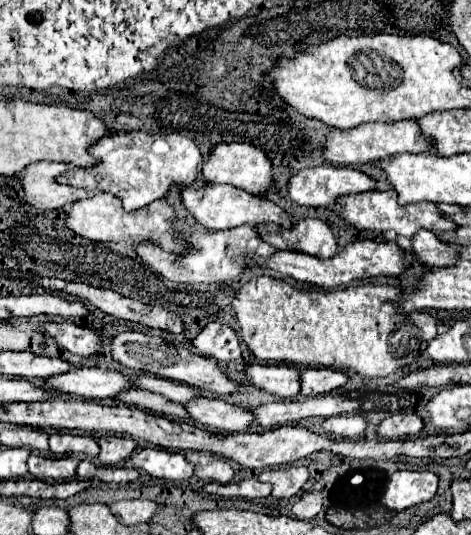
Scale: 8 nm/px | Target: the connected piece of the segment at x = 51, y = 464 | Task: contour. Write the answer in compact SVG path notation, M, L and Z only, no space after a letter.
M32 452L28 458L28 472L32 478L38 480L48 480L48 482L60 482L60 480L70 480L76 476L80 458L78 456L50 456L50 454L40 454Z

